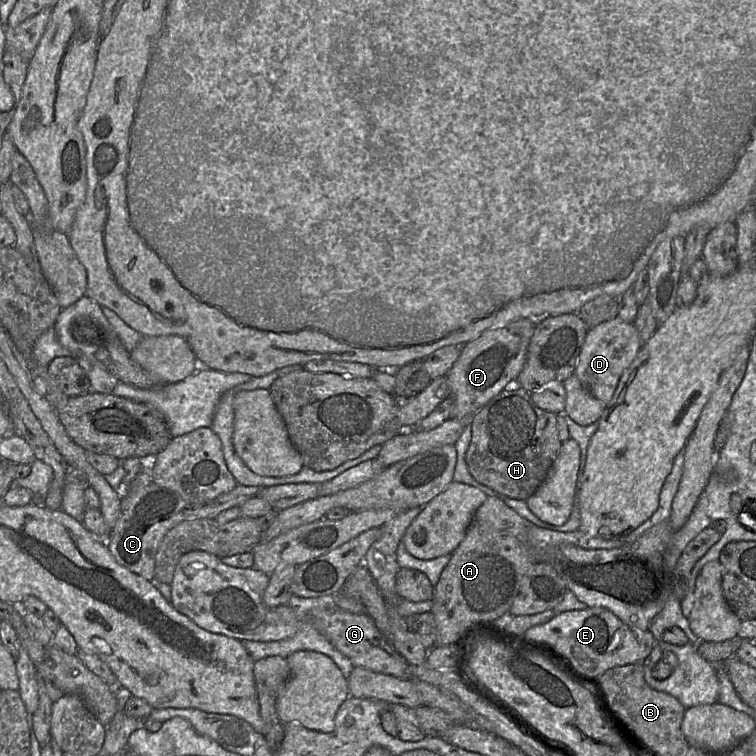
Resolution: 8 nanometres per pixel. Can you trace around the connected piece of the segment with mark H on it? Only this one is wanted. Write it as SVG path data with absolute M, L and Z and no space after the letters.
M520 388L504 389L473 416L472 438L465 460L472 477L509 498L526 501L541 486L548 471L560 453L562 442L558 438L557 414L540 409L533 402L530 392Z

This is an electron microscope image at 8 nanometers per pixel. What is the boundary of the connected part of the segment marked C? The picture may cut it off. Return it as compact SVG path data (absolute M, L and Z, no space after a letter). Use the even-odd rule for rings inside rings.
M154 482L146 485L132 485L121 496L120 514L110 532L107 547L115 560L129 571L147 581L154 580L155 555L166 533L184 520L215 519L222 511L240 506L250 498L256 497L259 487L237 484L230 492L204 503L190 503L176 492L160 487Z

